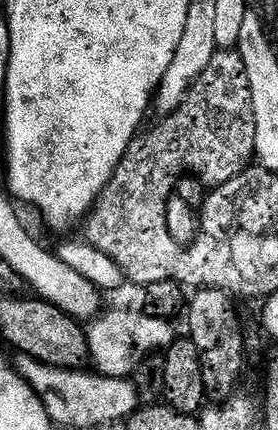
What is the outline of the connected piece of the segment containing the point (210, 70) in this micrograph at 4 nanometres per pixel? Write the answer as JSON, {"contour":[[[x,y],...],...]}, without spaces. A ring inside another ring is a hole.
{"contour":[[[233,48],[218,49],[217,54],[211,56],[211,64],[207,64],[207,68],[203,68],[203,72],[197,77],[195,84],[187,92],[187,96],[181,101],[180,108],[174,110],[171,114],[164,115],[160,121],[161,123],[154,130],[147,131],[148,129],[146,129],[144,132],[138,133],[137,137],[133,139],[133,142],[127,148],[123,160],[117,166],[117,174],[120,177],[137,178],[137,187],[134,190],[116,190],[112,185],[103,188],[103,192],[97,197],[97,203],[93,205],[92,210],[89,211],[83,223],[83,229],[85,229],[85,234],[83,234],[84,241],[95,248],[99,248],[99,252],[107,252],[107,256],[111,256],[119,264],[121,270],[124,271],[126,279],[130,283],[134,282],[138,288],[144,288],[151,284],[159,284],[159,280],[173,280],[180,283],[186,281],[184,264],[173,262],[175,243],[171,232],[167,228],[167,204],[169,203],[169,199],[174,197],[177,183],[186,177],[186,175],[189,175],[198,178],[206,188],[222,186],[223,184],[227,184],[227,180],[231,180],[243,173],[244,170],[248,170],[254,161],[257,152],[255,148],[255,112],[253,111],[253,101],[251,100],[251,80],[247,80],[247,64],[243,62],[243,56]]]}

